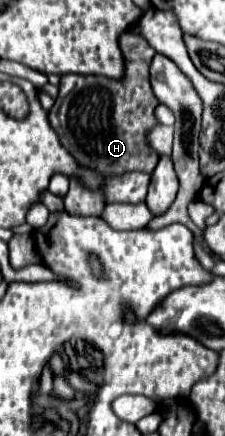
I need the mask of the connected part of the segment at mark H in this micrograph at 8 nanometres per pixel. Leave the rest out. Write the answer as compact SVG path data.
M124 33L120 47L126 59L126 75L122 81L102 75L64 75L60 79L60 95L50 109L50 123L60 135L62 145L78 159L78 163L100 171L102 175L120 175L126 171L152 173L158 153L146 145L146 133L158 123L154 111L160 101L150 87L150 61L156 51L142 35Z

